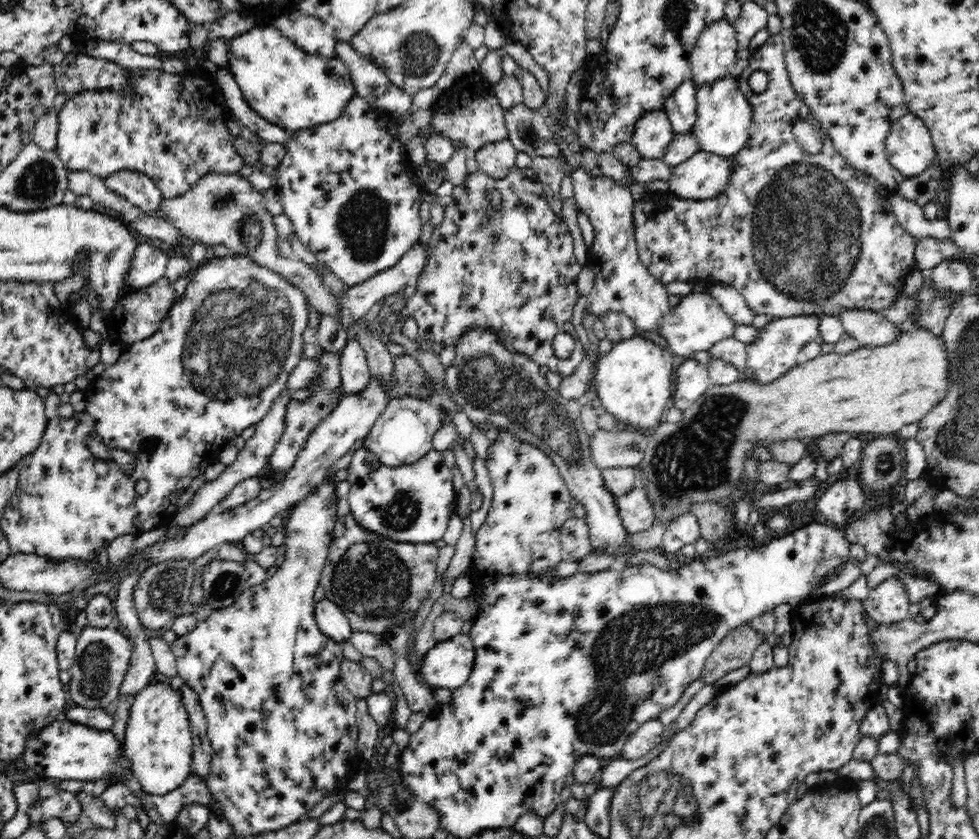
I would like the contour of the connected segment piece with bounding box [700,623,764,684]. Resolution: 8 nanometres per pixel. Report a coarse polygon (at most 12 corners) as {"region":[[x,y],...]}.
{"region":[[748,623],[730,632],[706,660],[713,684],[749,665],[763,636]]}

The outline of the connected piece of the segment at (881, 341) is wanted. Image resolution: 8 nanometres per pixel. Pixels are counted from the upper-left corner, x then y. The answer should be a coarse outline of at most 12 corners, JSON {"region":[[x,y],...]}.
{"region":[[844,309],[845,332],[864,347],[904,333],[880,312]]}

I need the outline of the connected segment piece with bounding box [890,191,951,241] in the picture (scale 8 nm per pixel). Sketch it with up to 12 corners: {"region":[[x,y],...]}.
{"region":[[893,191],[898,224],[917,240],[951,239],[947,220],[928,220],[917,202]]}

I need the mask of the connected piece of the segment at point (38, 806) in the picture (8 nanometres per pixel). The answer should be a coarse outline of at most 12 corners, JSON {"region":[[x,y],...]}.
{"region":[[67,790],[32,802],[28,822],[76,822],[82,803]]}

